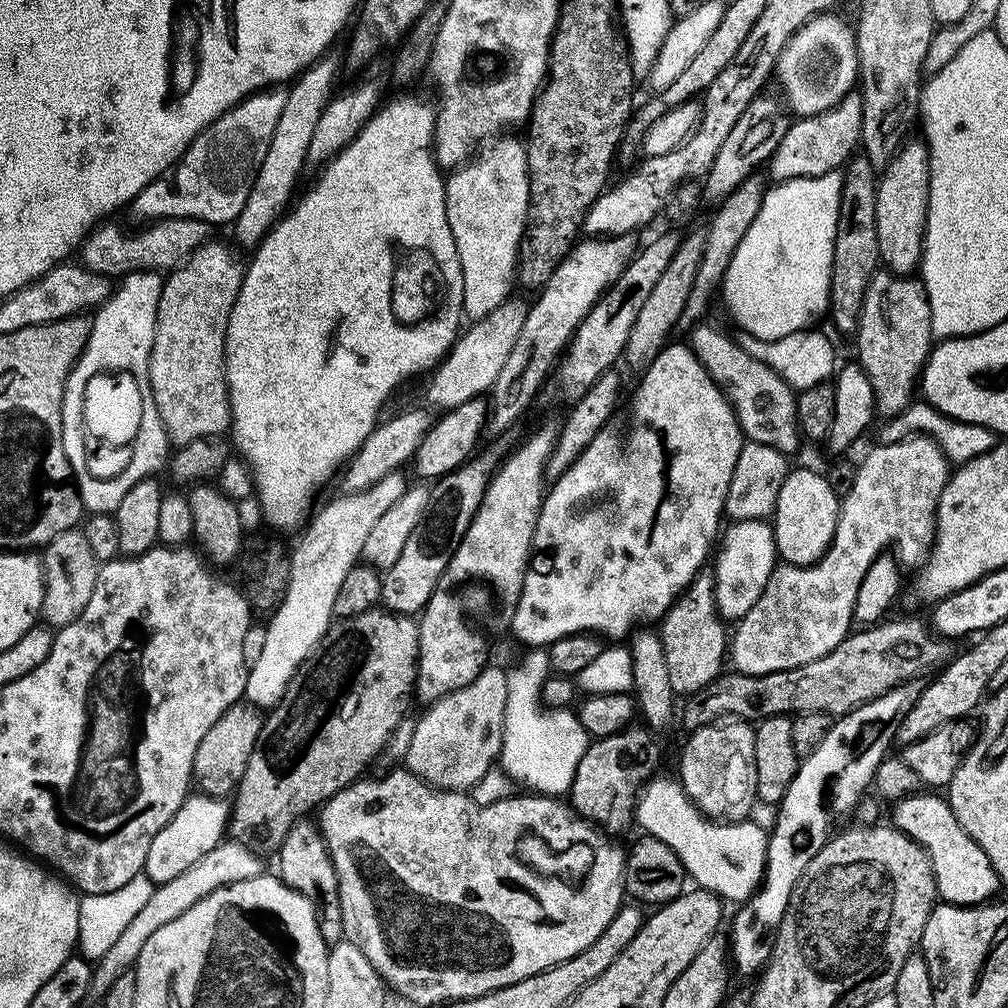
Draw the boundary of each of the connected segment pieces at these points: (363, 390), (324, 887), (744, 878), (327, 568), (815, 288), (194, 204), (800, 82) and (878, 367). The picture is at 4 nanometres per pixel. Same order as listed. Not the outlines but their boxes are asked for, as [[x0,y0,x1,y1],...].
[[224,94,462,529],[278,818,345,946],[635,776,768,901],[244,470,406,710],[722,171,843,340],[130,90,287,225],[774,11,860,117],[854,270,934,417]]

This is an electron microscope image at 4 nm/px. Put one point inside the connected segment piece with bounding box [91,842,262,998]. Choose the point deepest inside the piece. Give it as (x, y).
(229, 862)

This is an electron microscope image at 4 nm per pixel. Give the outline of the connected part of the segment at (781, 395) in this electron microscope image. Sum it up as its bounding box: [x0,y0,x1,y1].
[690,322,802,454]

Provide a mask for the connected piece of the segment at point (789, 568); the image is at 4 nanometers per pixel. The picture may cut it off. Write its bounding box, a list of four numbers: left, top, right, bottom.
[730,435,950,676]

